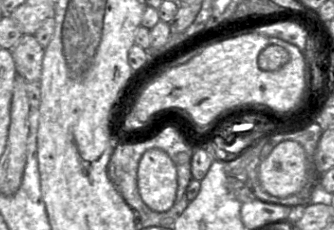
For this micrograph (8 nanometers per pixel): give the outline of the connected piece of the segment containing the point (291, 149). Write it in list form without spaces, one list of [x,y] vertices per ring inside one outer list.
[[[295,141],[279,143],[258,167],[261,187],[270,195],[288,198],[305,186],[307,159]]]

